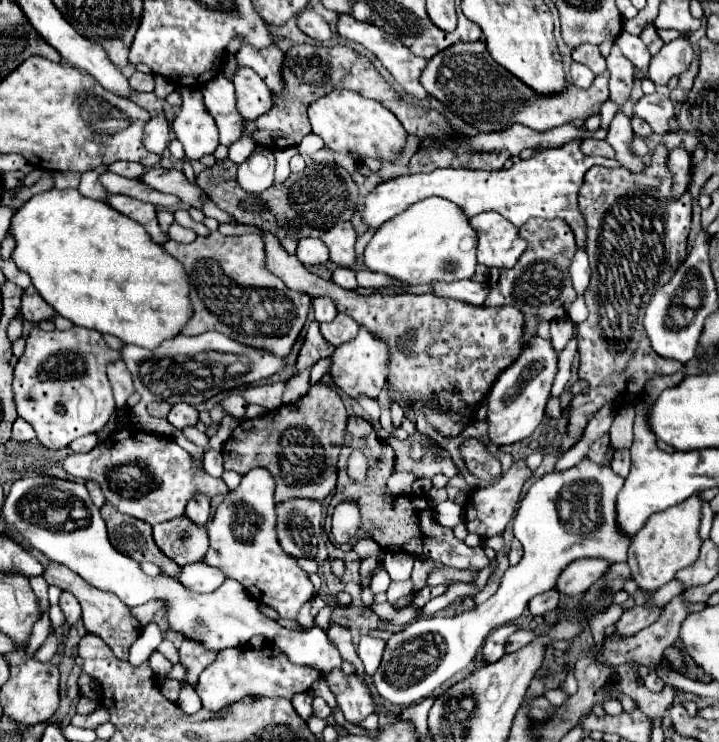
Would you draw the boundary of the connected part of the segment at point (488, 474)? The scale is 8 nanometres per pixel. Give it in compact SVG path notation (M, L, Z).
M468 438L462 446L460 446L462 458L466 462L466 466L470 468L470 472L474 472L476 478L492 482L500 476L502 472L502 464L498 458L494 458L486 444L480 438Z

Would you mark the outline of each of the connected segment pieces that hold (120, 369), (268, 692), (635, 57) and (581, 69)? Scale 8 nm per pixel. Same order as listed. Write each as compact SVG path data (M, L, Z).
M114 360L106 366L106 374L108 374L108 380L110 380L110 386L114 390L114 400L116 400L116 406L126 406L126 398L134 392L134 386L132 386L132 376L126 368L126 364L122 360Z
M266 646L262 650L252 648L228 648L218 652L218 658L200 674L196 684L196 694L202 700L202 706L210 712L220 712L228 704L234 704L234 700L240 700L242 696L254 694L254 696L282 696L292 698L296 692L306 692L316 682L318 672L314 668L302 668L296 664L290 664L282 652L274 646Z
M622 32L616 40L616 44L622 48L622 54L648 78L648 64L650 64L650 54L644 42L638 36L632 36L628 32Z
M572 62L570 76L572 76L572 84L578 86L578 88L590 88L590 84L592 84L592 80L594 80L592 70L586 68L584 64L578 64L578 62Z

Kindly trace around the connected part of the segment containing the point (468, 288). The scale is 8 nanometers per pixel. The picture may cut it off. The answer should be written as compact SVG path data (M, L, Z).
M458 280L458 282L432 282L432 294L442 296L442 298L452 298L460 300L472 306L482 306L486 296L488 296L488 286L484 282L474 282L474 280Z

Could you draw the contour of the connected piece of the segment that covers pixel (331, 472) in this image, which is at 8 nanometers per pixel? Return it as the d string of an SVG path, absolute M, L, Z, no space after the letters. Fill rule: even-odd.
M316 382L304 398L266 412L258 420L244 420L236 434L224 444L224 468L246 474L252 468L268 468L276 480L276 502L290 498L326 498L336 486L336 462L344 446L348 412L340 394ZM312 476L312 480L298 480Z

